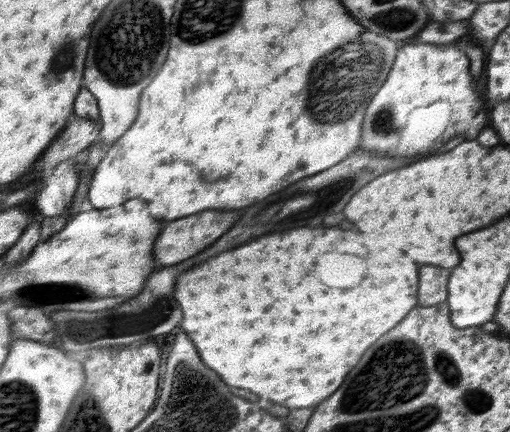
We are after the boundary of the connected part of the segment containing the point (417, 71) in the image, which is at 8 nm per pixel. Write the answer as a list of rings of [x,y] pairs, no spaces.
[[[414,43],[400,48],[384,87],[370,101],[364,115],[362,141],[358,148],[380,157],[430,155],[432,151],[438,151],[440,147],[444,147],[456,135],[464,135],[468,139],[478,137],[478,133],[486,125],[486,117],[488,115],[484,109],[482,91],[476,89],[476,81],[470,75],[470,59],[452,45]]]

